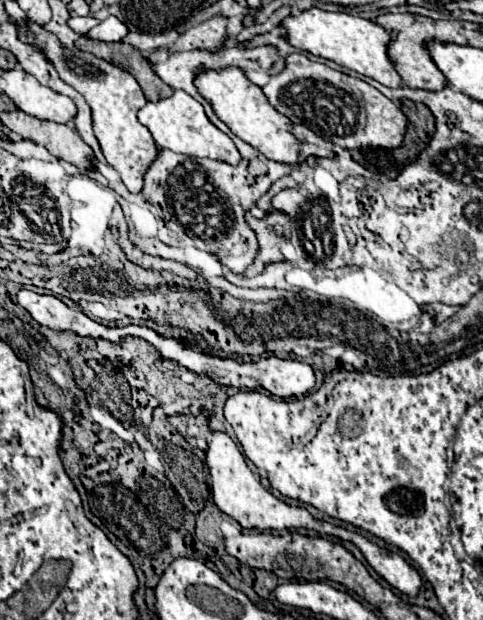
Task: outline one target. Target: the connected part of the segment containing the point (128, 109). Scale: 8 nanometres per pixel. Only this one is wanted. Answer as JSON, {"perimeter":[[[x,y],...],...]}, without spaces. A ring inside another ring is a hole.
{"perimeter":[[[29,21],[25,27],[19,25],[19,33],[25,43],[45,53],[45,57],[53,63],[59,77],[67,85],[71,85],[75,91],[79,91],[85,97],[85,101],[93,111],[95,137],[99,139],[99,145],[103,149],[107,163],[121,175],[125,187],[131,193],[139,193],[143,189],[143,177],[147,169],[159,157],[159,147],[153,141],[149,129],[145,129],[137,121],[137,111],[147,103],[137,79],[129,71],[123,71],[121,67],[107,63],[91,53],[83,53],[75,47],[71,49],[63,47],[55,35],[51,35],[37,23]]]}

